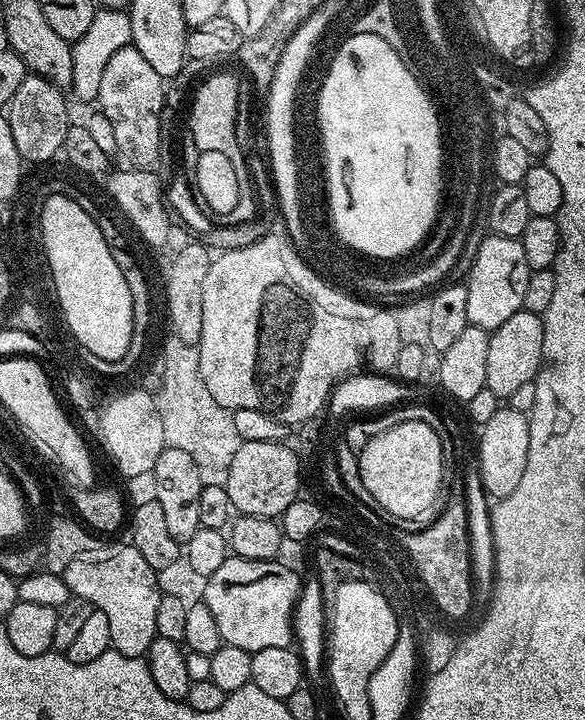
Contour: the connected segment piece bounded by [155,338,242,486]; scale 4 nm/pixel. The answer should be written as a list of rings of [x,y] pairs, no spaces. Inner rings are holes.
[[[169,340],[164,348],[164,365],[160,368],[160,392],[155,393],[158,414],[162,414],[164,443],[194,458],[198,478],[202,478],[204,484],[227,485],[230,462],[234,462],[234,454],[238,454],[238,446],[242,443],[234,427],[232,412],[214,402],[210,390],[206,390],[202,370],[196,372],[196,364],[200,361],[199,351],[182,340]]]

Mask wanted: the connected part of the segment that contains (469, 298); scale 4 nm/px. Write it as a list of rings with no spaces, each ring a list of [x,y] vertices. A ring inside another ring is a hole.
[[[488,234],[488,237],[477,246],[472,269],[466,277],[466,314],[469,325],[491,330],[502,326],[502,322],[506,322],[510,314],[521,311],[524,307],[529,275],[526,253],[522,250],[519,239]]]

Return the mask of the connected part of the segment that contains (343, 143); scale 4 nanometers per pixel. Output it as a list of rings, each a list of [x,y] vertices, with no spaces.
[[[358,34],[351,38],[340,40],[340,49],[332,60],[324,80],[319,89],[324,92],[324,141],[326,142],[326,155],[332,164],[332,209],[334,209],[334,226],[340,227],[340,232],[348,236],[348,241],[355,248],[365,249],[371,253],[381,253],[385,256],[388,252],[398,252],[404,256],[402,249],[408,246],[417,247],[433,228],[434,210],[439,209],[442,201],[442,161],[444,159],[444,145],[441,143],[441,119],[438,115],[437,105],[434,103],[430,92],[416,80],[399,58],[393,55],[391,48],[377,39],[374,34]]]

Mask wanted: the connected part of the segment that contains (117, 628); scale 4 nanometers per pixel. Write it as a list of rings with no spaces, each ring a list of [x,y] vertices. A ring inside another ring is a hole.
[[[130,542],[124,544],[108,544],[94,550],[82,550],[77,556],[63,565],[62,575],[69,593],[78,598],[86,598],[93,608],[102,610],[110,621],[110,638],[112,648],[127,656],[143,657],[148,647],[156,639],[156,619],[158,618],[158,602],[162,595],[162,589],[156,585],[157,569],[152,568],[138,554],[138,550]]]

